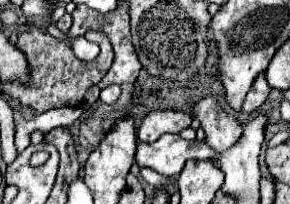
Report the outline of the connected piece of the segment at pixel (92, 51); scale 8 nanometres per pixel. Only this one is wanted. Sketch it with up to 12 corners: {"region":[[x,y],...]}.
{"region":[[85,37],[69,41],[79,59],[91,62],[100,53],[99,45]]}

